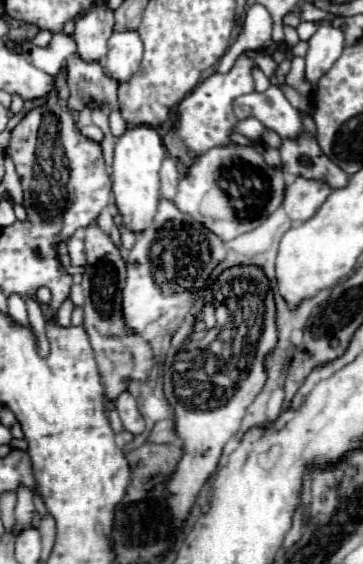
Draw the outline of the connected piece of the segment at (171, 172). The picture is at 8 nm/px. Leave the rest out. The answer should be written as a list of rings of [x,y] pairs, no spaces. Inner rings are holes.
[[[166,157],[164,163],[162,163],[162,171],[160,171],[160,183],[162,183],[160,195],[162,195],[162,199],[174,201],[178,181],[180,181],[180,175],[178,175],[178,169],[176,169],[176,159]]]

